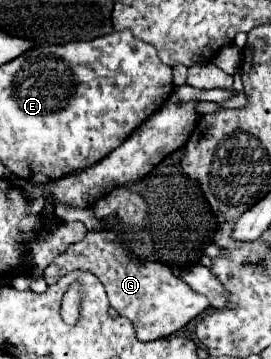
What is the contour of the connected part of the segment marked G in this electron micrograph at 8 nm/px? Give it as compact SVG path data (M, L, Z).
M99 230L87 232L87 236L71 244L67 252L57 256L43 272L45 282L51 286L61 276L73 270L87 270L103 282L111 308L117 310L119 316L125 316L133 322L135 336L141 342L151 342L155 338L167 338L173 332L181 330L189 320L209 308L209 300L193 292L181 278L177 278L169 266L161 262L139 260L129 254L129 250L121 244L119 230Z

